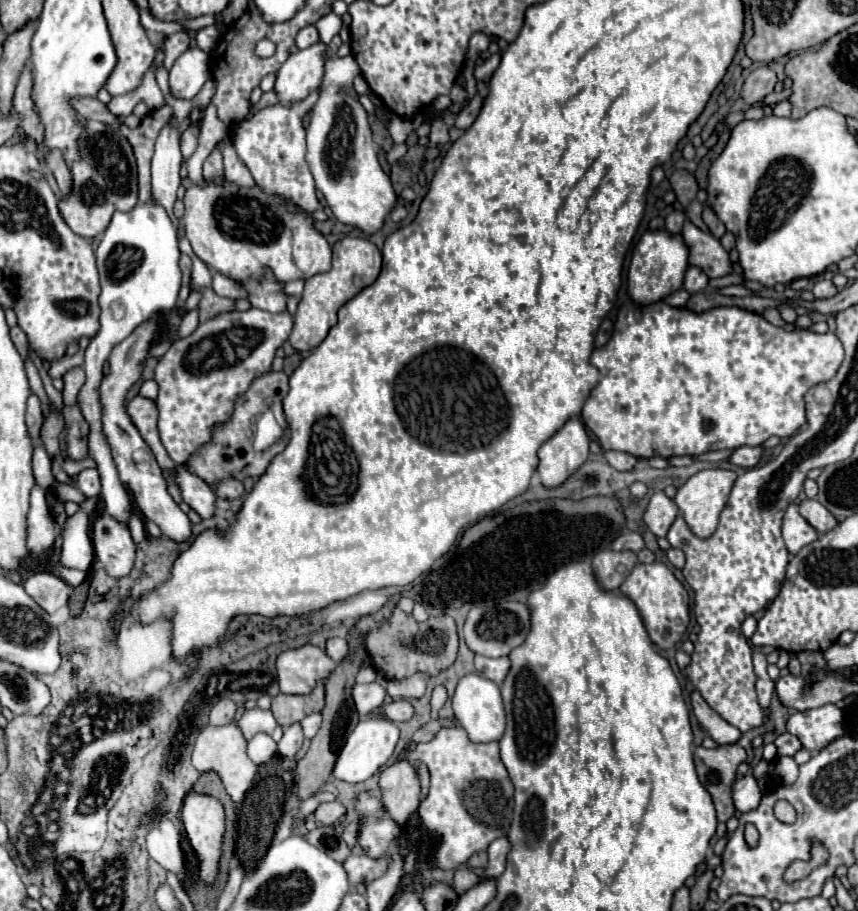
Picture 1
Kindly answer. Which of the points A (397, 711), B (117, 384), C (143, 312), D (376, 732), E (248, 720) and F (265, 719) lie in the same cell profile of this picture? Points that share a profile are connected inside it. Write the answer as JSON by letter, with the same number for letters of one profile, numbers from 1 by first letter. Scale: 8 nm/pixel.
{"A":1,"B":2,"C":3,"D":4,"E":5,"F":5}

